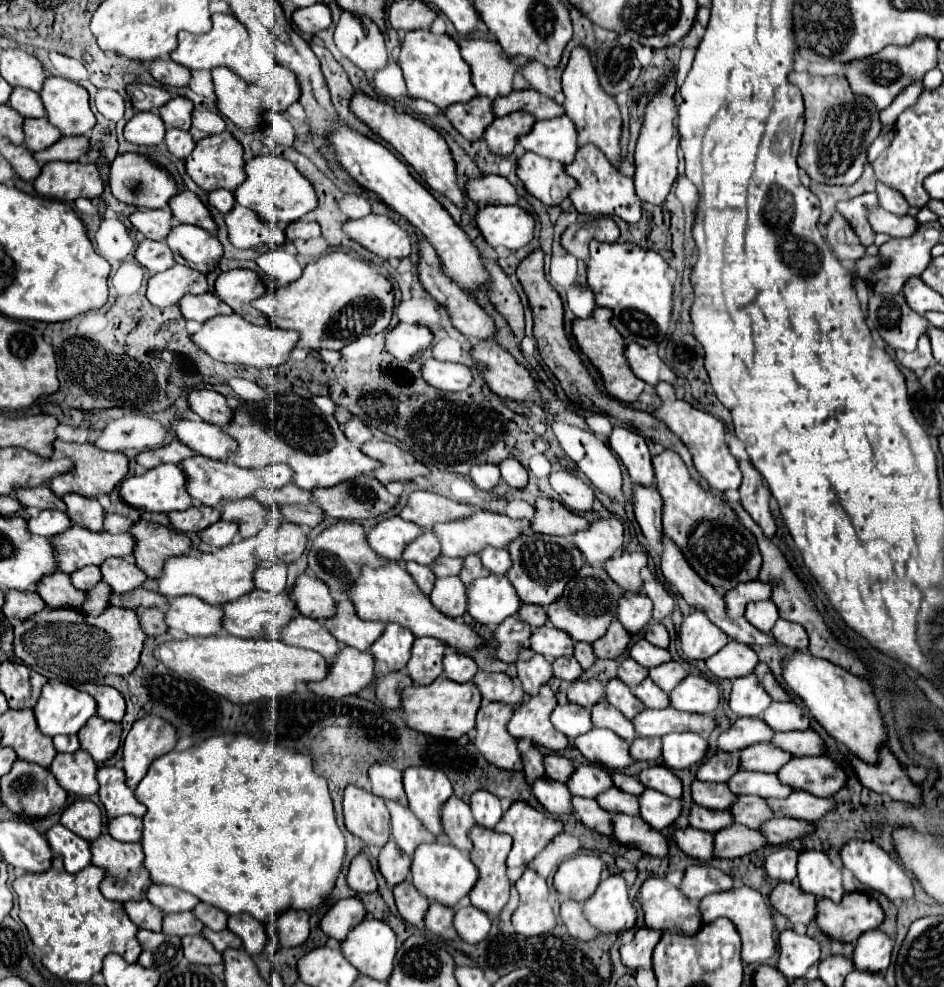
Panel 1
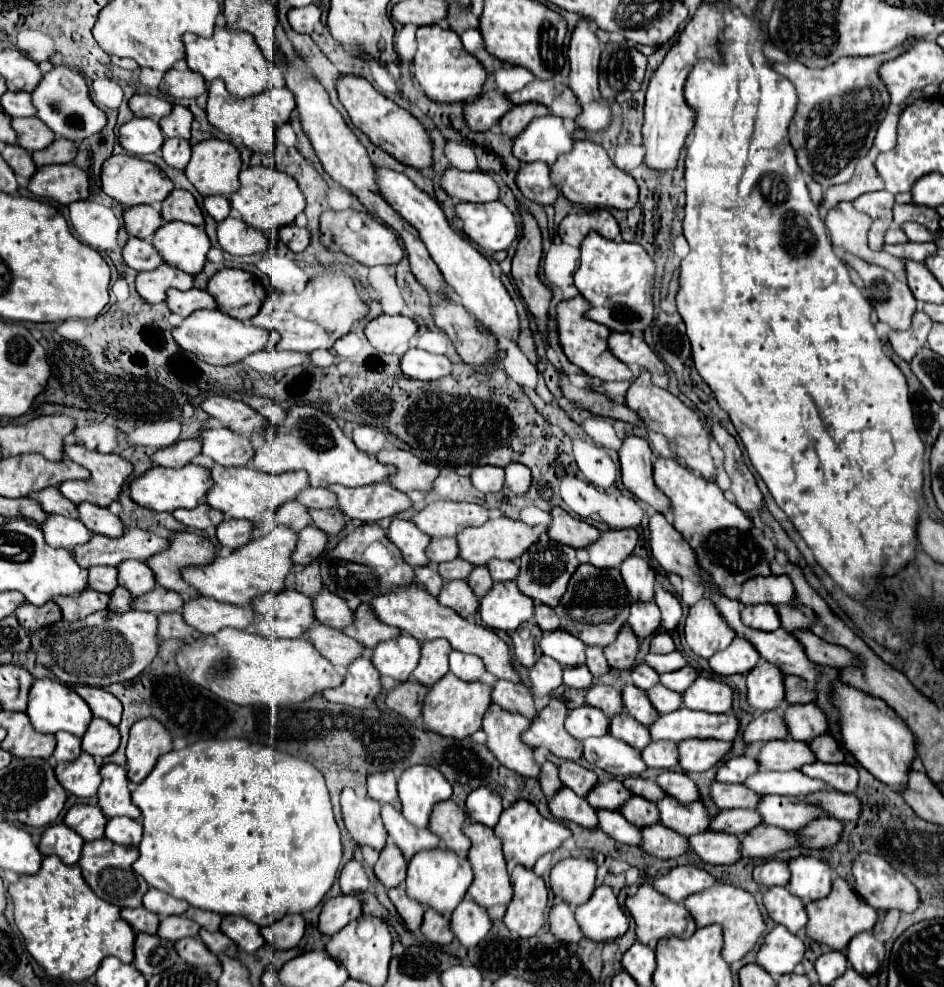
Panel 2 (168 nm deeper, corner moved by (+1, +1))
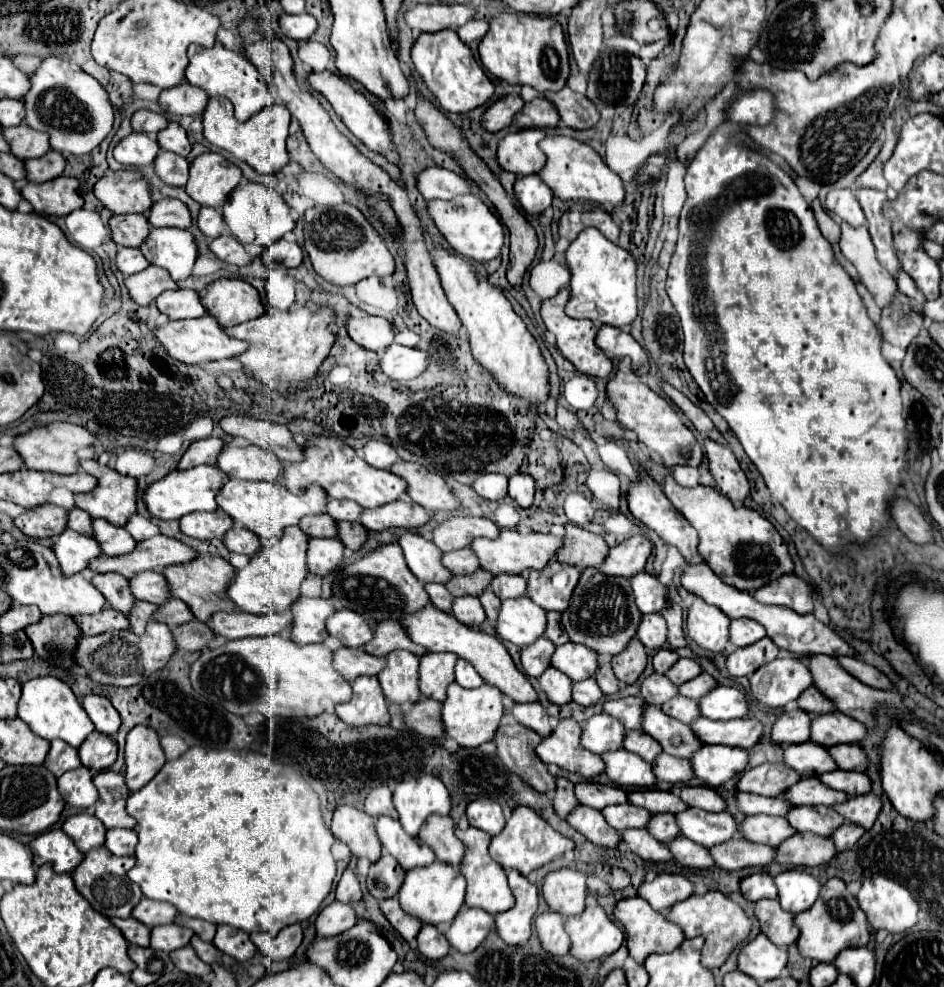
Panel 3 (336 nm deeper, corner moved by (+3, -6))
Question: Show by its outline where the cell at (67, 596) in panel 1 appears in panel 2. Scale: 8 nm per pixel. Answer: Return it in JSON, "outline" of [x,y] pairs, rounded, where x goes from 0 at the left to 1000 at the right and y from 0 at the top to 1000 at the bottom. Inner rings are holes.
{"outline":[[[92,597],[88,601],[84,601],[82,605],[73,605],[73,603],[63,603],[56,607],[58,611],[63,611],[67,627],[71,629],[79,629],[79,627],[88,627],[101,619],[113,617],[115,611],[115,603]]]}

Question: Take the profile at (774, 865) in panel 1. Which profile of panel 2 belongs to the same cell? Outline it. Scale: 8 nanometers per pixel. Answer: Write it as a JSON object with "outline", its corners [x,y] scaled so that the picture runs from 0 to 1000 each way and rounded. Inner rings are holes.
{"outline":[[[815,868],[813,872],[808,872],[806,876],[800,878],[800,882],[798,882],[798,891],[800,891],[806,899],[834,897],[836,891],[838,891],[836,872],[825,870],[825,868]]]}

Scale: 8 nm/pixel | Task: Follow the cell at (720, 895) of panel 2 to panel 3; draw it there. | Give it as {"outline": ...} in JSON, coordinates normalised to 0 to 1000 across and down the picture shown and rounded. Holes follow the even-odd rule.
{"outline":[[[751,902],[751,904],[745,904],[745,906],[736,904],[728,912],[713,916],[704,930],[709,934],[717,936],[724,942],[726,950],[736,950],[736,948],[747,950],[745,965],[743,965],[743,977],[751,983],[764,979],[770,973],[770,969],[774,967],[774,963],[781,956],[785,956],[793,948],[793,942],[796,942],[796,932],[785,922],[785,918],[779,916],[776,912],[772,912],[770,908],[766,908],[760,902]]]}

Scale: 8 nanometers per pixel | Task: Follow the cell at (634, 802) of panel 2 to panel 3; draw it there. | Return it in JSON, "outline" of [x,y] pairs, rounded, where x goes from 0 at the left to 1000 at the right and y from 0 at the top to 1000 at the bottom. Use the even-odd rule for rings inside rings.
{"outline":[[[692,825],[685,843],[700,853],[711,853],[719,847],[719,837],[713,825]]]}

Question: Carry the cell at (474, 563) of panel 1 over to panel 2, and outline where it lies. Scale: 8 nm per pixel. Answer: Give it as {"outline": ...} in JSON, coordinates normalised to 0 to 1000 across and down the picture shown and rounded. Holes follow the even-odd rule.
{"outline":[[[503,574],[499,579],[499,583],[495,585],[495,591],[497,591],[497,595],[501,597],[501,601],[505,605],[512,605],[512,601],[520,595],[522,587],[520,587],[520,583],[518,583],[518,579],[514,574]]]}

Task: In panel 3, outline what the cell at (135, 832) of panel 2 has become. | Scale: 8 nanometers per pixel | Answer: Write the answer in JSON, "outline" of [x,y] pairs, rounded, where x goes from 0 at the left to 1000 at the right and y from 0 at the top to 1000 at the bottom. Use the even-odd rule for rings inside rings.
{"outline":[[[128,839],[113,841],[111,857],[122,867],[141,867],[143,857],[145,857],[145,843],[143,841],[128,841]]]}

